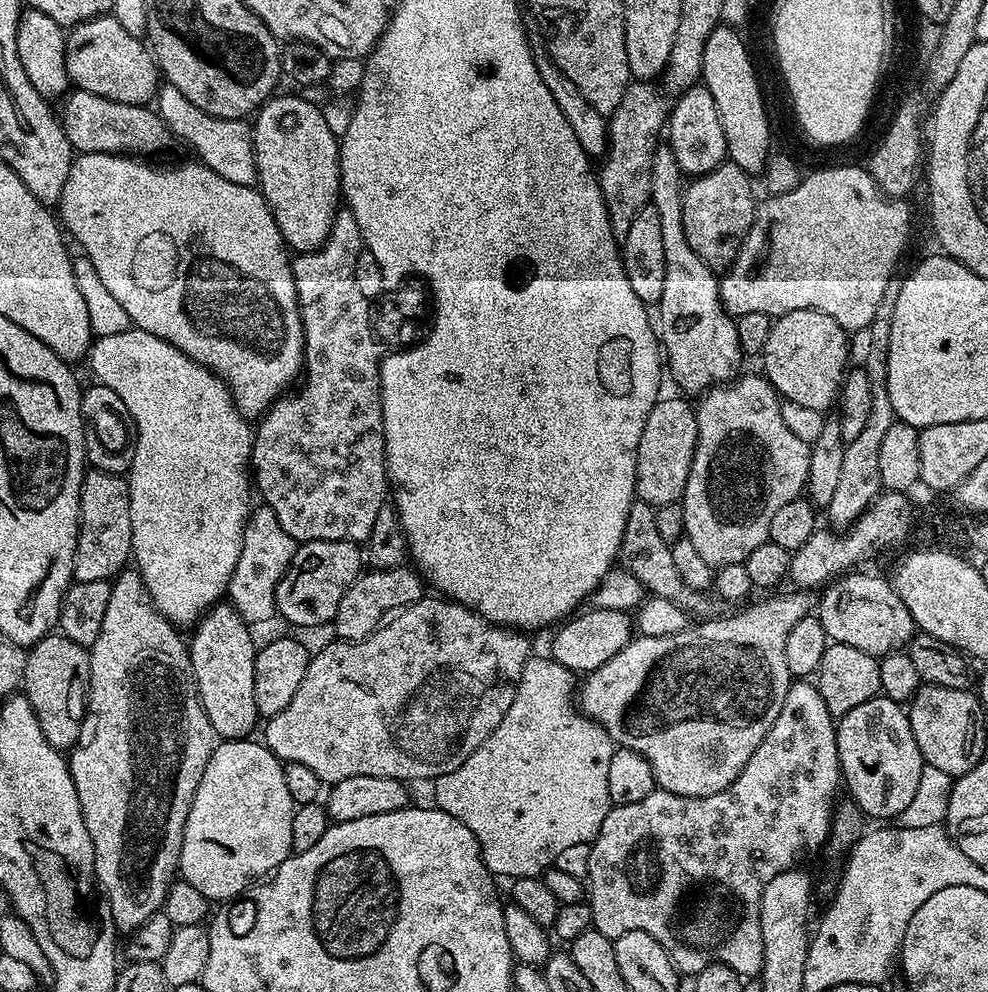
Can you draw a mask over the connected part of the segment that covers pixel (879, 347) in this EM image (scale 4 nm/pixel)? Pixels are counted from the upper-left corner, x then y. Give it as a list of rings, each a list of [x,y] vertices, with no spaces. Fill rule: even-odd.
[[[894,278],[890,286],[886,286],[886,294],[882,294],[882,302],[874,313],[874,322],[870,329],[872,337],[868,340],[868,353],[862,361],[866,379],[870,381],[870,419],[867,420],[866,427],[859,432],[858,438],[854,438],[854,442],[844,446],[842,474],[832,501],[826,509],[828,520],[832,523],[829,525],[836,530],[847,530],[873,504],[882,491],[878,474],[878,453],[886,430],[890,430],[890,426],[897,423],[896,411],[888,393],[888,347],[890,346],[890,326],[894,322],[894,302],[898,302],[899,289],[900,280]]]

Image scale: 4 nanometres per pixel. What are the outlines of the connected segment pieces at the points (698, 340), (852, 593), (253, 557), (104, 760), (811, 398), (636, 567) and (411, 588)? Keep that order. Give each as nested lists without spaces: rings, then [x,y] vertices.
[[[657,147],[650,171],[650,203],[658,210],[662,221],[662,246],[666,253],[666,287],[662,289],[658,305],[658,339],[666,357],[667,375],[669,372],[676,379],[681,393],[689,392],[684,394],[696,398],[718,384],[735,380],[741,371],[742,353],[736,321],[720,300],[717,273],[702,262],[702,258],[690,250],[690,242],[686,242],[686,230],[682,230],[685,183],[685,173],[681,172],[671,147]]]
[[[849,571],[829,583],[823,589],[824,597],[818,600],[818,615],[829,641],[854,646],[877,658],[901,651],[917,631],[906,602],[902,602],[891,579],[858,571]]]
[[[253,507],[242,534],[242,554],[238,554],[238,566],[234,566],[234,574],[226,593],[232,607],[238,610],[238,614],[248,625],[264,624],[271,616],[277,615],[278,582],[282,582],[297,547],[298,541],[290,538],[286,530],[282,530],[282,522],[278,522],[278,514],[274,514],[272,508]]]
[[[129,566],[115,577],[110,590],[110,602],[106,606],[106,618],[102,618],[102,631],[98,633],[98,642],[94,642],[88,653],[90,662],[90,678],[88,679],[88,703],[91,715],[96,715],[96,725],[92,728],[92,737],[71,749],[68,768],[74,778],[74,790],[78,790],[78,802],[82,806],[82,818],[86,822],[86,830],[90,830],[90,838],[94,842],[94,858],[96,859],[96,882],[103,899],[107,900],[112,911],[112,920],[121,933],[130,934],[146,918],[164,907],[164,899],[168,893],[168,885],[177,879],[180,867],[180,851],[182,850],[182,834],[186,826],[186,818],[190,814],[190,806],[194,794],[198,790],[198,782],[202,782],[202,770],[206,770],[206,762],[210,762],[210,754],[216,748],[218,737],[210,726],[210,718],[206,718],[206,710],[200,701],[196,689],[196,676],[192,673],[192,663],[188,657],[186,640],[179,636],[177,625],[168,621],[161,614],[150,598],[140,573]]]
[[[794,310],[785,316],[775,317],[770,338],[766,338],[766,346],[762,353],[763,375],[784,400],[798,402],[798,406],[810,406],[810,410],[824,412],[831,404],[833,407],[837,403],[840,386],[849,367],[848,340],[849,333],[845,332],[842,326],[838,326],[838,322],[830,318],[830,314],[822,314],[818,310]]]
[[[633,500],[630,514],[626,518],[626,530],[622,534],[619,563],[625,572],[634,574],[634,578],[638,578],[638,582],[642,582],[644,589],[651,595],[666,598],[689,614],[706,611],[709,597],[686,586],[686,582],[682,582],[678,569],[674,567],[672,545],[662,542],[662,538],[658,535],[658,526],[654,523],[655,517],[656,508],[653,505],[641,500]]]
[[[399,566],[365,571],[350,586],[350,590],[346,590],[342,602],[338,602],[338,614],[334,621],[334,629],[340,635],[337,637],[344,642],[364,640],[385,623],[389,614],[395,614],[401,608],[424,599],[425,595],[425,581],[415,567]]]

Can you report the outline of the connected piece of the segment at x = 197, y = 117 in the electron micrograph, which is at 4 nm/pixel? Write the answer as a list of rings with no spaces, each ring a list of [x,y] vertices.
[[[164,82],[156,90],[154,111],[160,115],[169,133],[186,143],[192,144],[197,152],[199,163],[205,164],[214,174],[222,174],[229,182],[238,182],[238,186],[253,187],[257,183],[256,155],[252,145],[252,124],[247,119],[227,120],[214,118],[214,114],[206,114],[206,110],[198,110],[194,102],[190,102],[178,90],[178,86]]]

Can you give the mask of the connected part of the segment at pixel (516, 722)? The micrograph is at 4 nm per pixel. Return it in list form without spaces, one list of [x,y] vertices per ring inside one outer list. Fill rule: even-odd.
[[[529,658],[524,664],[520,679],[515,681],[516,693],[513,694],[508,709],[506,707],[503,709],[498,726],[488,735],[486,742],[482,742],[482,746],[478,746],[478,750],[474,750],[474,754],[470,754],[470,758],[466,758],[466,762],[462,762],[462,766],[458,766],[458,770],[450,770],[450,774],[437,776],[434,781],[434,787],[436,787],[435,807],[442,809],[443,812],[454,818],[458,818],[458,822],[462,822],[462,826],[466,826],[466,830],[470,830],[474,834],[474,838],[478,838],[478,846],[482,850],[484,864],[492,871],[493,877],[540,876],[545,870],[555,865],[558,854],[562,854],[562,850],[567,850],[569,846],[592,844],[599,834],[602,822],[605,821],[608,812],[613,808],[610,798],[609,775],[610,758],[614,751],[614,745],[602,725],[580,711],[577,701],[574,699],[578,684],[577,681],[572,680],[575,680],[573,672],[566,666],[562,666],[557,660]]]

